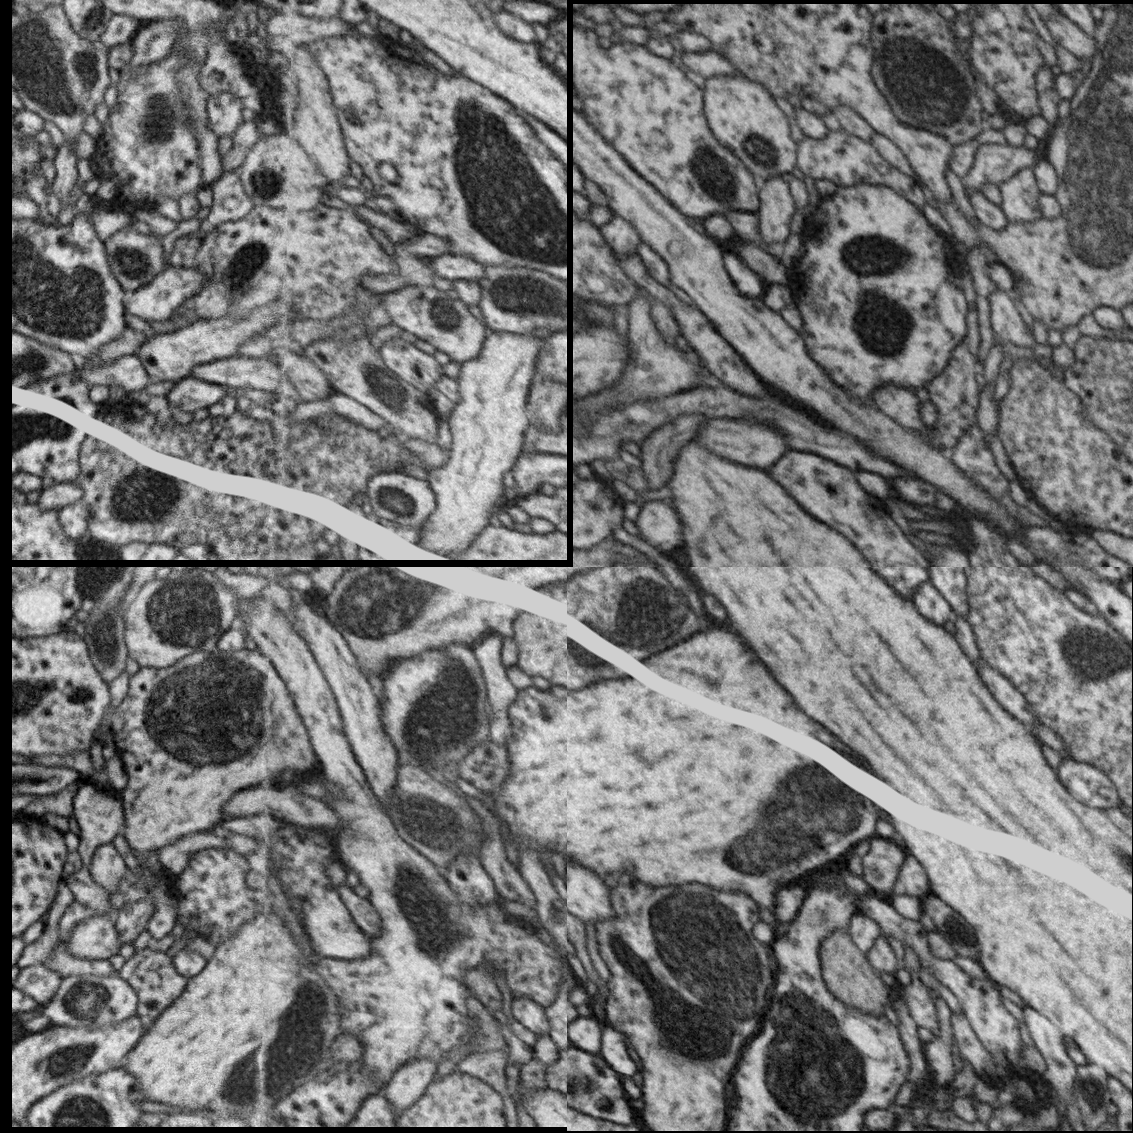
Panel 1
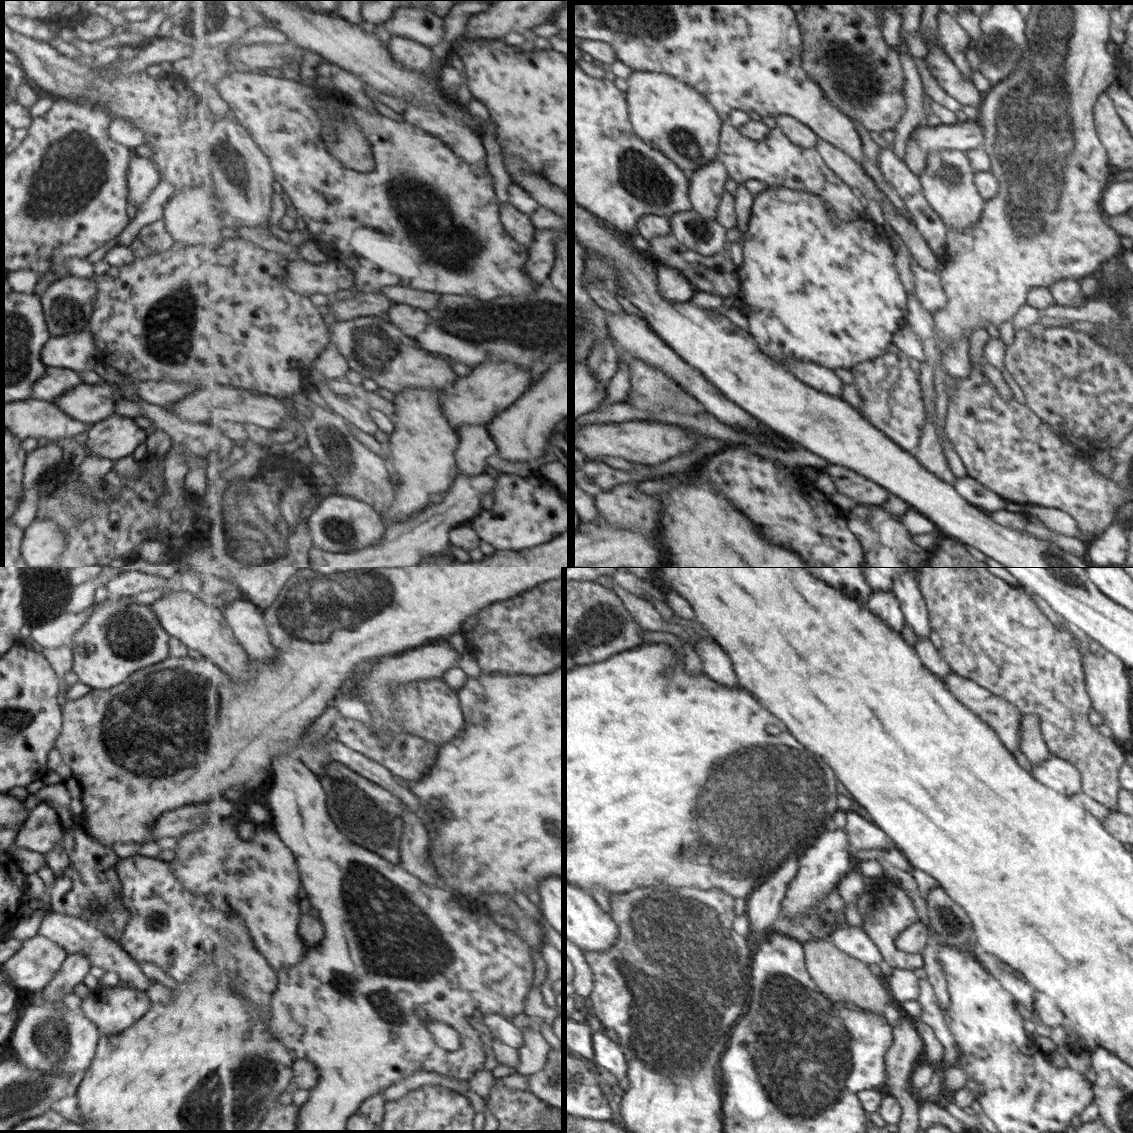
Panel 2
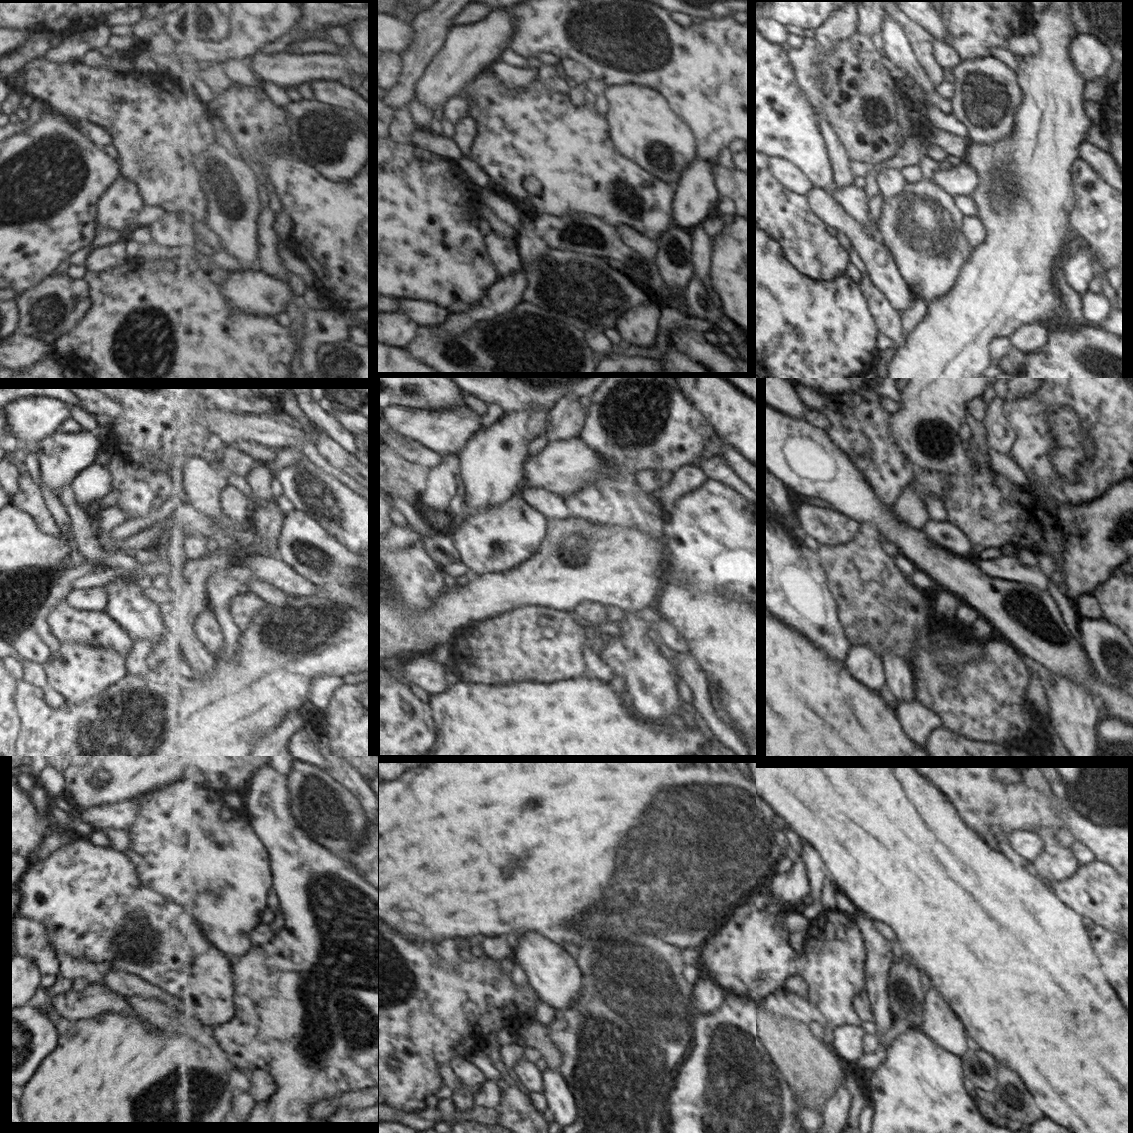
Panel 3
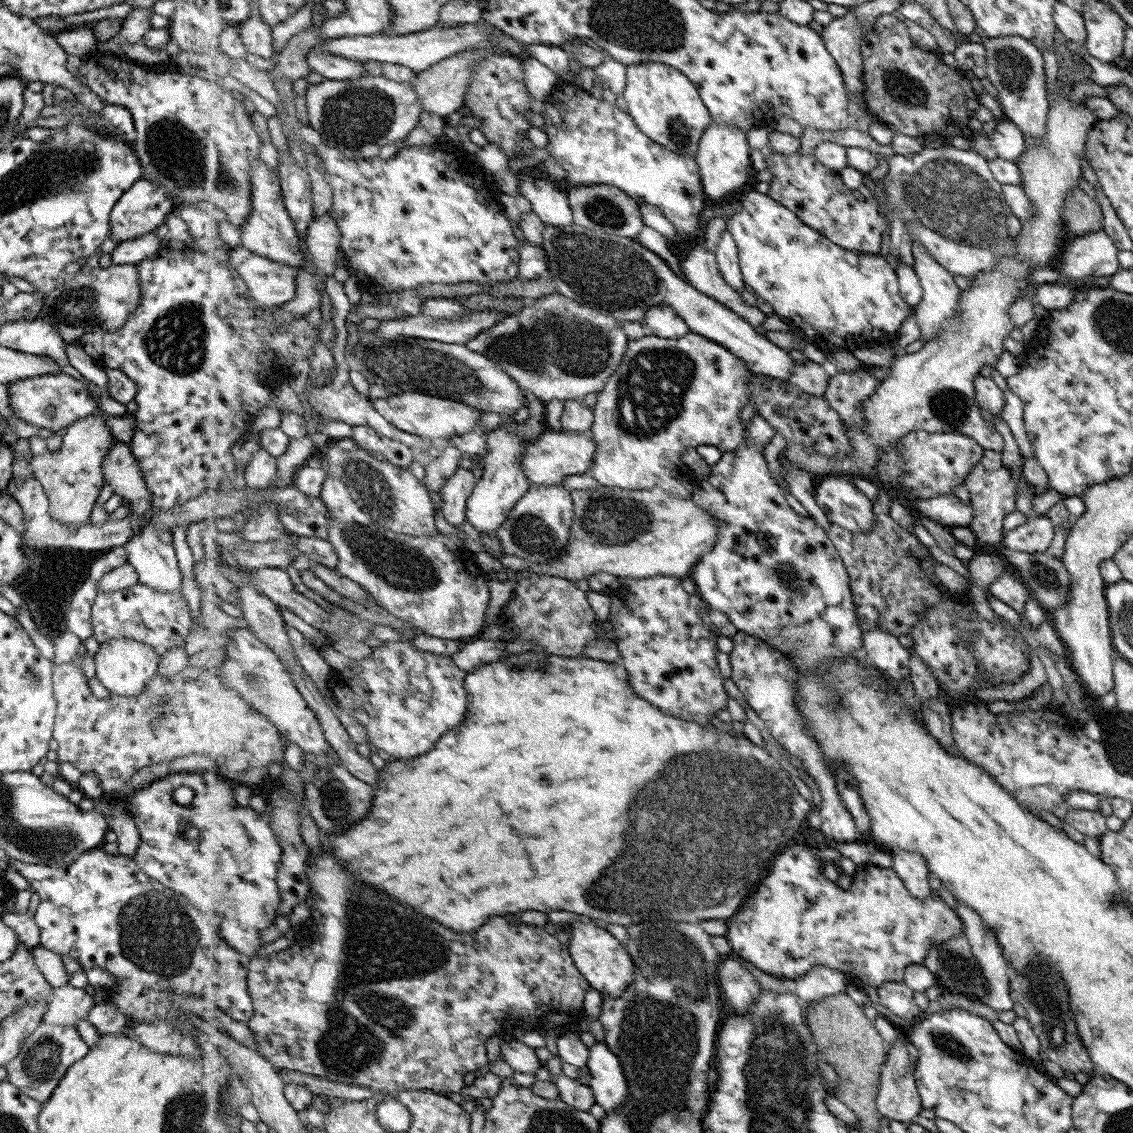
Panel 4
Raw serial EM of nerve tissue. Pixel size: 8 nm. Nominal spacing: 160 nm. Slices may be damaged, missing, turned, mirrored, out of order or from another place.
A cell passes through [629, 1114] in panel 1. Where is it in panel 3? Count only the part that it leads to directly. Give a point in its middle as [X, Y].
[517, 1113]

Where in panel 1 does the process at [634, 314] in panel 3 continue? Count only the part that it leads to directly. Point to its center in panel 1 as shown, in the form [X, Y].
[747, 280]

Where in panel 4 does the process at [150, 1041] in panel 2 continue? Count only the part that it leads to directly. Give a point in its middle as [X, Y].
[116, 1112]

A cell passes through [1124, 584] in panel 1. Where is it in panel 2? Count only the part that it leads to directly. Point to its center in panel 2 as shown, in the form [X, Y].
[1113, 581]

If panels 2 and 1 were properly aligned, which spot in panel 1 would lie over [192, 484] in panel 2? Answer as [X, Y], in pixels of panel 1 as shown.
[258, 447]

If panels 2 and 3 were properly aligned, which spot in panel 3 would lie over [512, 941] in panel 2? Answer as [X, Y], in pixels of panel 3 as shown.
[467, 972]

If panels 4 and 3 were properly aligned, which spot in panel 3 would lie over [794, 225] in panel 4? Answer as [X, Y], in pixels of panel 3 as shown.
[766, 255]

